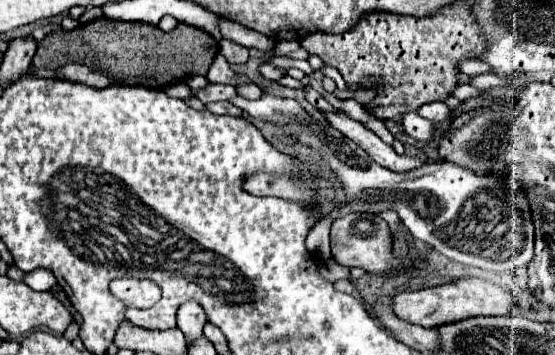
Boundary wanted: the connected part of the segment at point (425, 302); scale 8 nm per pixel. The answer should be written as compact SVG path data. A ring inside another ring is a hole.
M480 278L458 280L452 284L444 284L438 288L418 290L418 292L402 292L392 298L392 310L398 318L410 324L418 324L422 328L438 328L450 322L460 322L474 316L506 316L514 306L514 298L508 290L494 286Z

